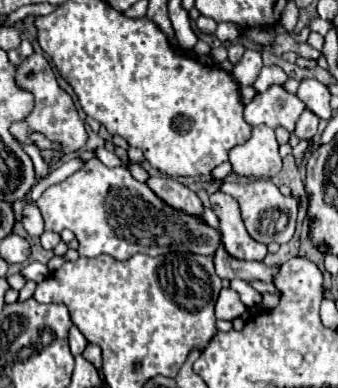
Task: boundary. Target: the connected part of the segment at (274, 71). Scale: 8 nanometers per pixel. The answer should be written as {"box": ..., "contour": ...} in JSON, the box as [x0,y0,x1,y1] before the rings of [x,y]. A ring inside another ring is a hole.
{"box":[253,66,287,92],"contour":[[[265,66],[253,86],[257,88],[257,92],[265,92],[267,88],[271,88],[275,84],[283,84],[285,80],[287,80],[287,74],[283,70],[279,70],[277,66]]]}

